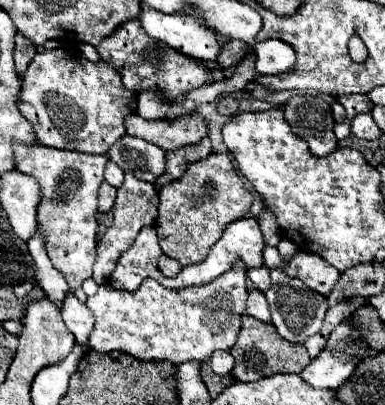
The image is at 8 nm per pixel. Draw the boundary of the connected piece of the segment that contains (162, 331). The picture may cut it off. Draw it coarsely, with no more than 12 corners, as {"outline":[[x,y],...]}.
{"outline":[[236,262],[202,286],[102,284],[88,348],[150,362],[232,350],[246,310]]}

